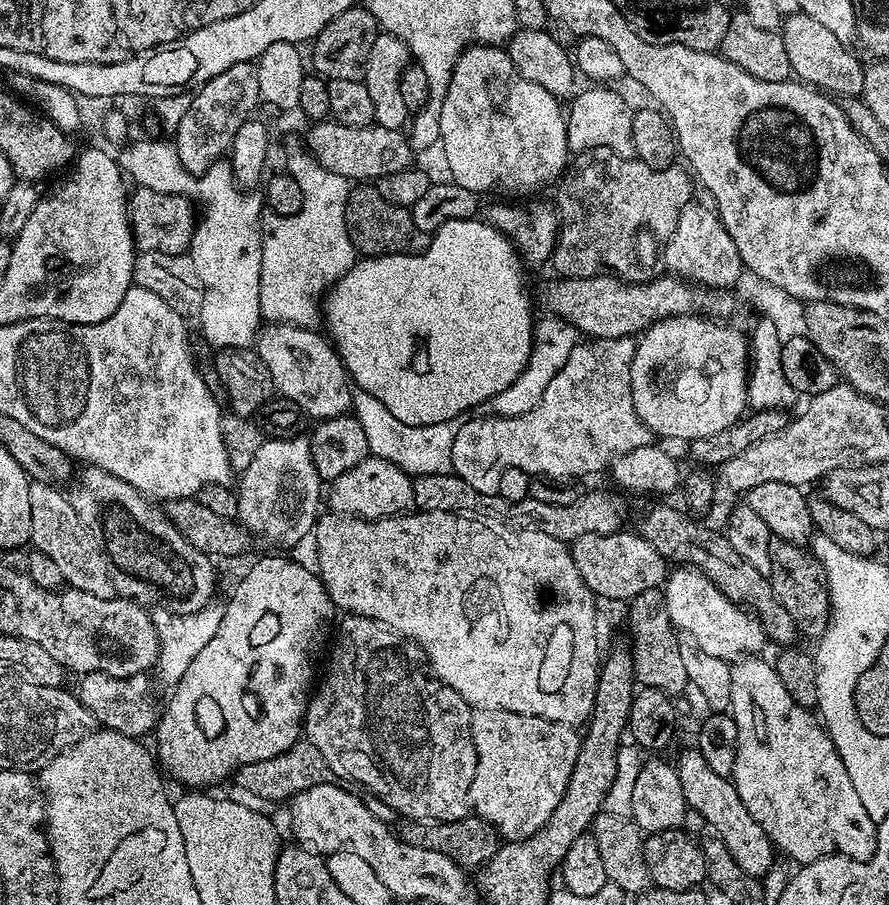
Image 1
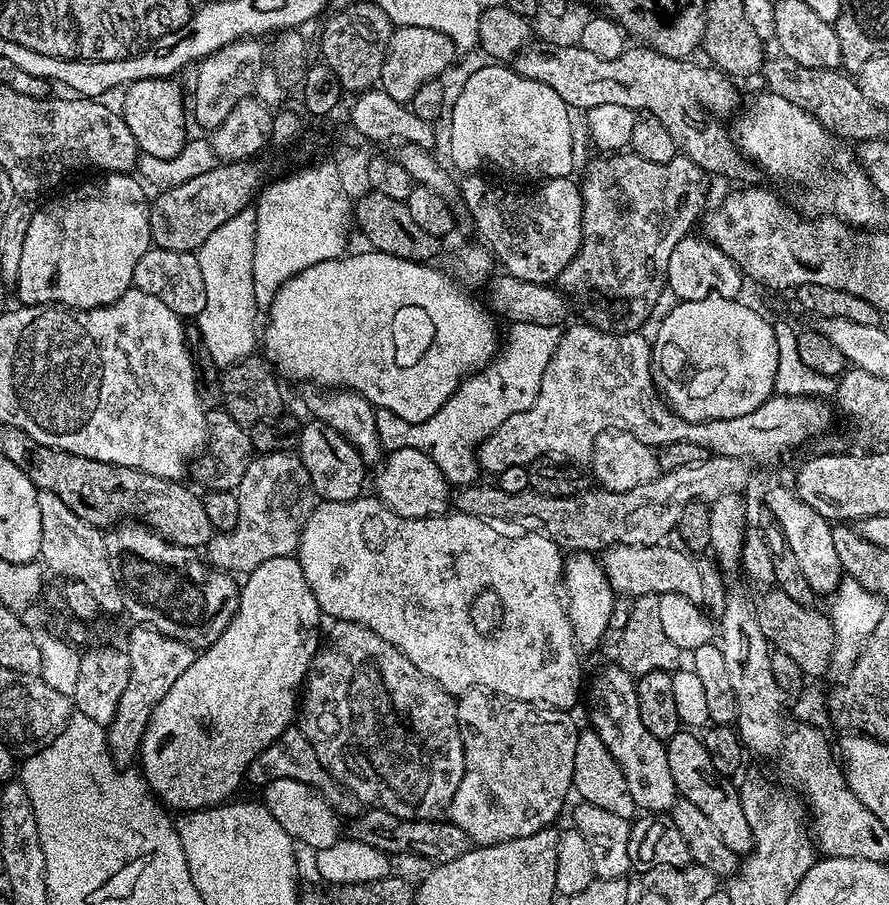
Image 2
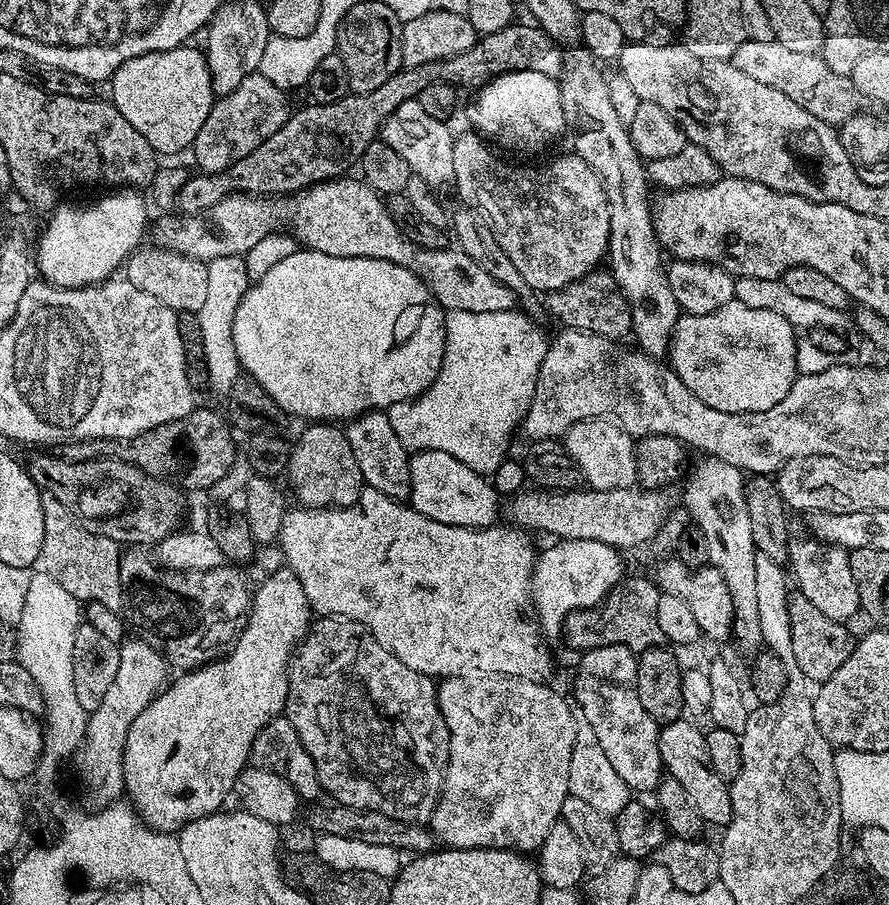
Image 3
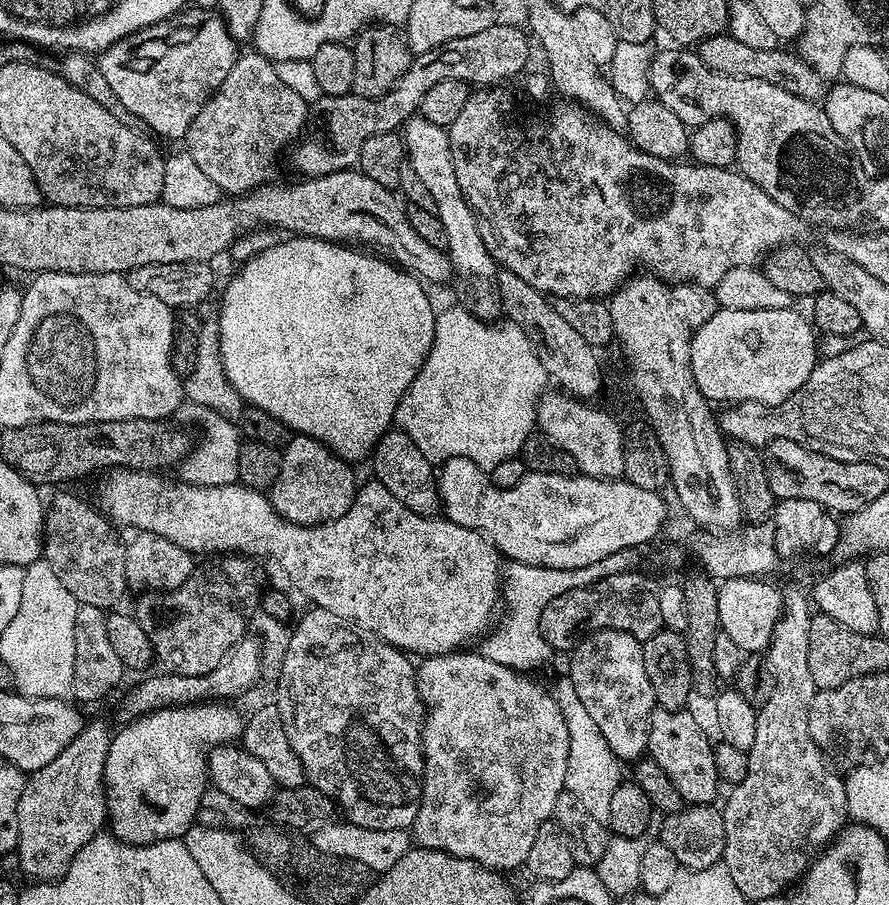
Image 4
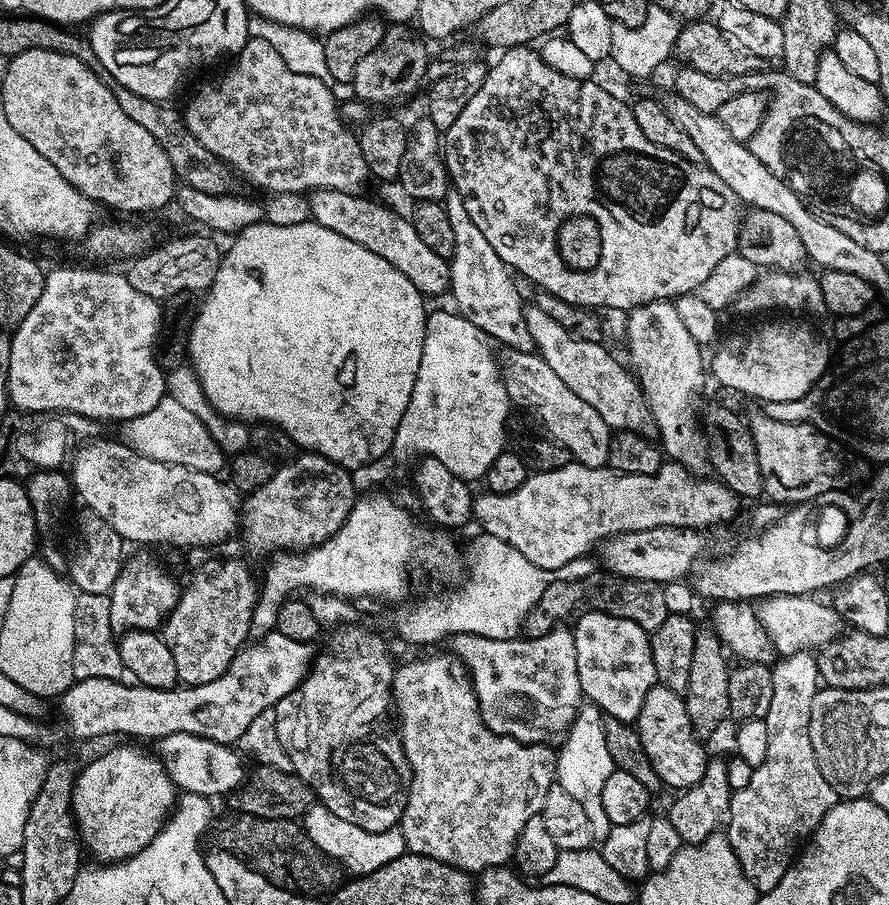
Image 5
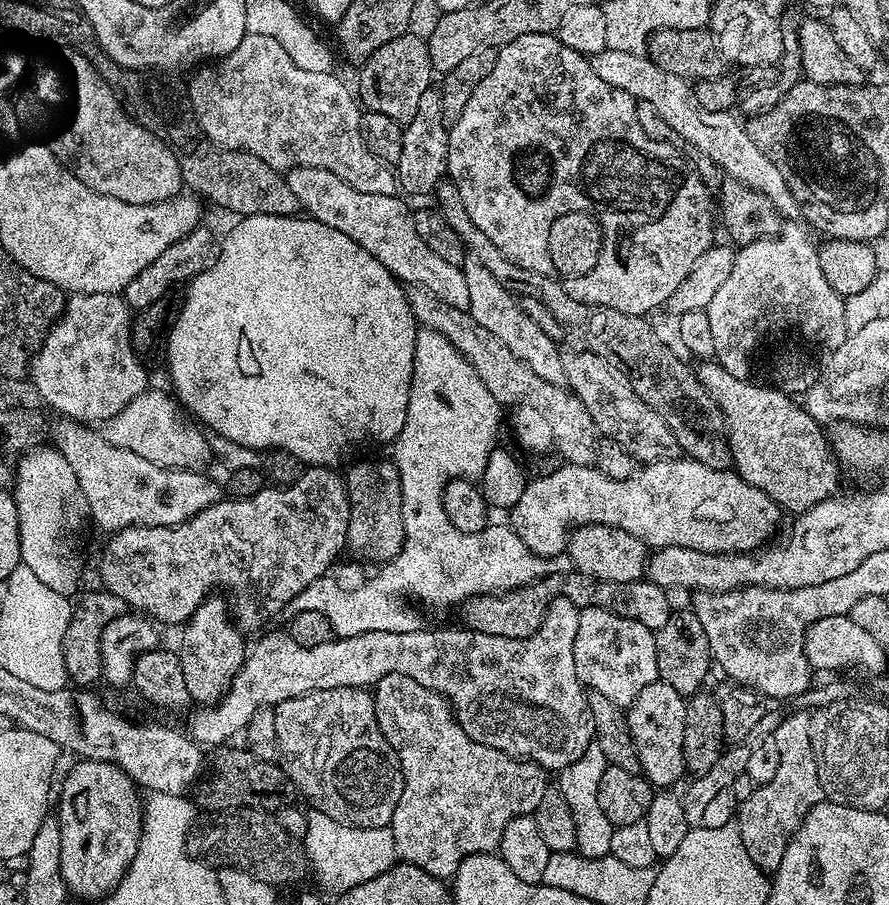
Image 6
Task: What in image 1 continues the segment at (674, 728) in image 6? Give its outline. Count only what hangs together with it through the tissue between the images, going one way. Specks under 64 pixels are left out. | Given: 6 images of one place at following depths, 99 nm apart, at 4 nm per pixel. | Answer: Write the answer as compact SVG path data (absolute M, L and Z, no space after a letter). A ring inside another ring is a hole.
M688 746L688 749L674 760L674 767L678 782L682 782L685 805L706 818L706 822L720 835L722 842L726 842L726 850L730 850L734 862L738 862L738 866L742 866L746 874L763 878L777 863L778 852L766 830L762 830L762 826L758 826L758 822L750 818L746 806L742 806L742 798L738 798L738 790L731 779L714 771L694 746Z

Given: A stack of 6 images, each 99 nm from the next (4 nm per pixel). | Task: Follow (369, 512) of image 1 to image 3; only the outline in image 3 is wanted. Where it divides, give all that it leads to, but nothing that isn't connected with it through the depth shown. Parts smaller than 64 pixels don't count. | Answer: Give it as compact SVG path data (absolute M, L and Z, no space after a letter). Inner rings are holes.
M428 446L425 452L420 452L409 459L410 466L410 490L408 500L410 506L418 514L430 518L434 522L442 522L450 526L462 526L463 528L491 528L497 523L496 511L502 503L501 497L495 488L481 473L468 464L462 463L458 458L446 454L439 446Z

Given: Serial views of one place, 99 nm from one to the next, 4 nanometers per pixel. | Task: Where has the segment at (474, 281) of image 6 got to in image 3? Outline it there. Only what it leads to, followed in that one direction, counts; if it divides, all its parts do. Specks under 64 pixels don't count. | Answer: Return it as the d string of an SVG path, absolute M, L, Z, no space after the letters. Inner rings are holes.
M419 99L407 100L386 118L380 129L379 139L386 141L397 154L402 154L412 173L423 178L429 188L440 190L443 184L451 185L454 181L456 136L448 126L443 120L430 118L430 114L422 110Z

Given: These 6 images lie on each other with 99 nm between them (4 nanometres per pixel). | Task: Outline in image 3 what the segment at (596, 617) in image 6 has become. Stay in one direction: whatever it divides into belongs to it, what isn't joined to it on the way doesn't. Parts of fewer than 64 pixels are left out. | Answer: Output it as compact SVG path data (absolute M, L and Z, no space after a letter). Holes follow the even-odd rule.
M598 646L589 648L574 669L576 675L575 707L579 715L590 722L598 738L598 746L606 753L614 774L622 778L625 789L655 793L660 784L662 765L658 738L660 728L656 720L646 714L638 698L638 656L626 646Z

